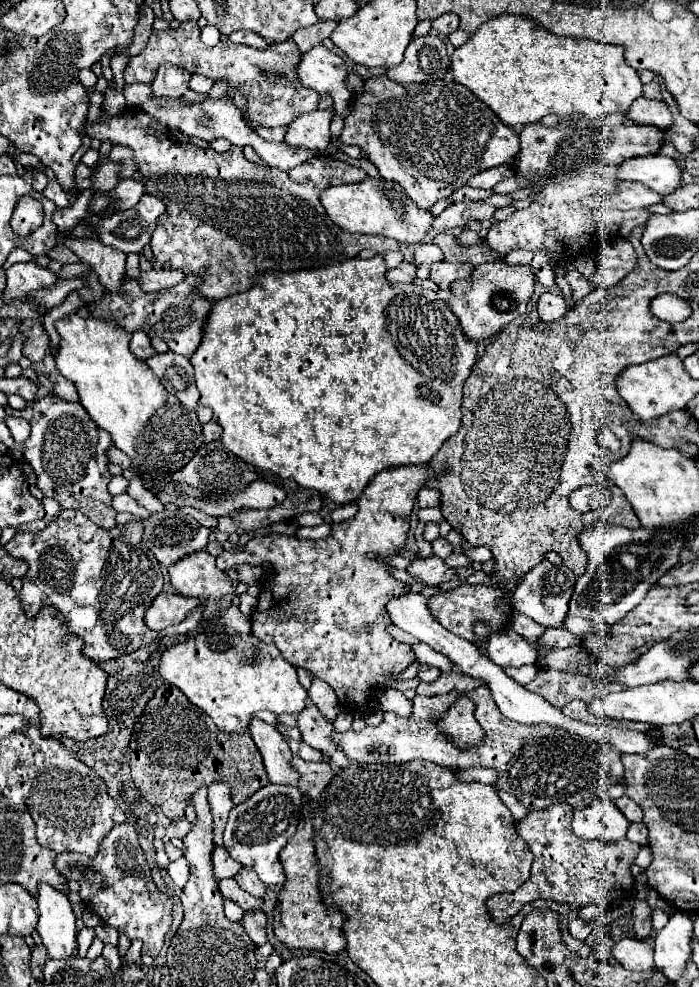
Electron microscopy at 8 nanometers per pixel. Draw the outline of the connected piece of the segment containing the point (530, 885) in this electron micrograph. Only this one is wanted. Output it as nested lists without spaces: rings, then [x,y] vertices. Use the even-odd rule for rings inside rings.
[[[560,803],[560,805],[550,807],[550,811],[530,811],[528,817],[516,825],[520,837],[528,843],[530,851],[534,853],[532,877],[518,891],[500,893],[488,901],[488,911],[496,923],[506,923],[510,917],[514,917],[520,911],[520,907],[524,907],[526,903],[536,901],[536,899],[552,899],[552,901],[568,903],[572,909],[584,907],[590,903],[596,903],[602,909],[610,909],[614,905],[614,901],[622,901],[634,893],[636,881],[634,881],[634,875],[630,873],[630,865],[634,863],[640,846],[628,839],[622,839],[618,843],[590,843],[590,841],[578,839],[570,827],[572,815],[574,815],[572,807],[566,803]]]

